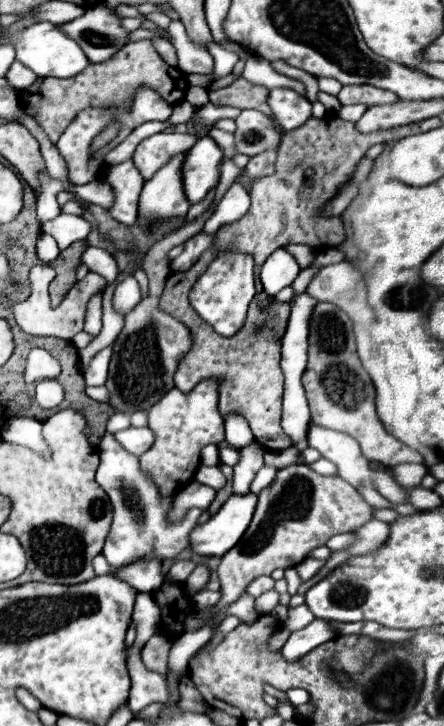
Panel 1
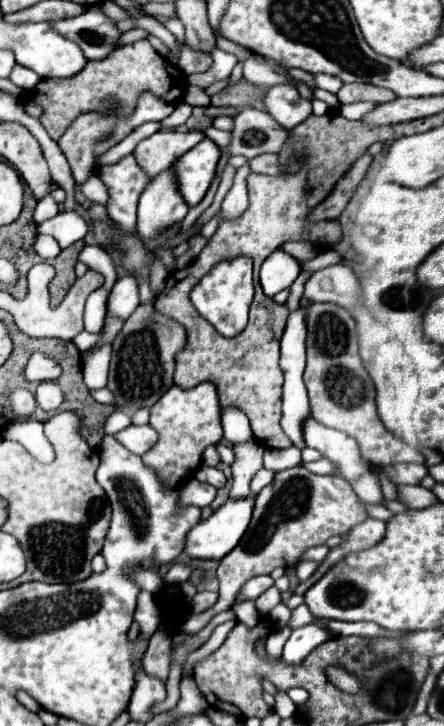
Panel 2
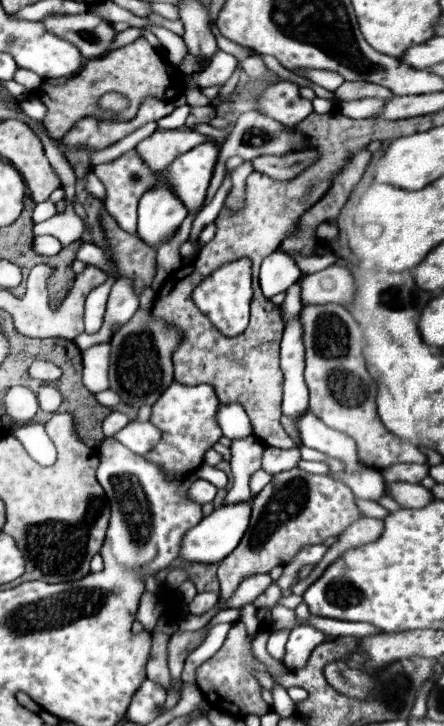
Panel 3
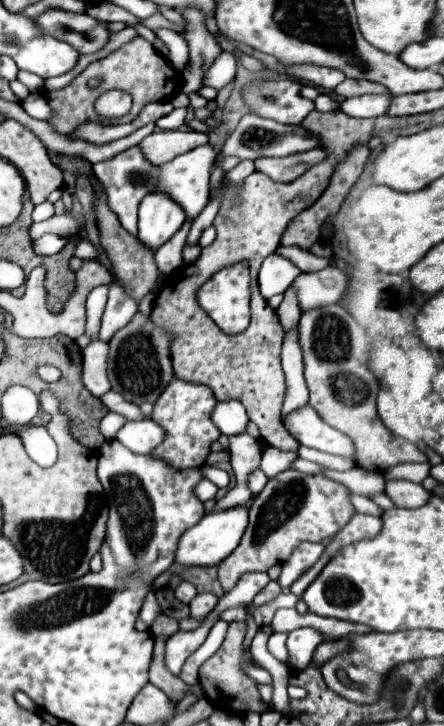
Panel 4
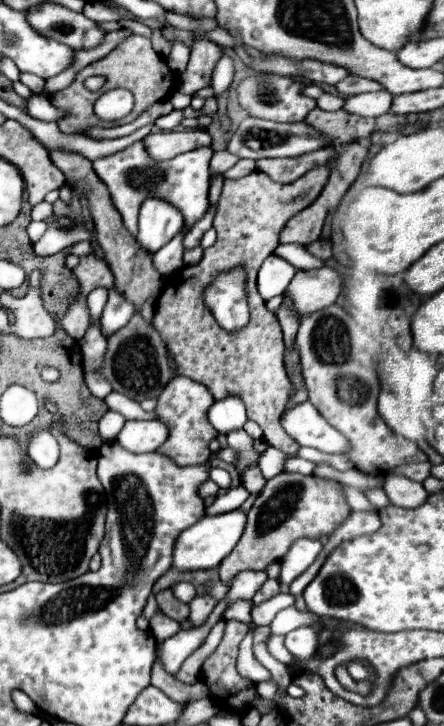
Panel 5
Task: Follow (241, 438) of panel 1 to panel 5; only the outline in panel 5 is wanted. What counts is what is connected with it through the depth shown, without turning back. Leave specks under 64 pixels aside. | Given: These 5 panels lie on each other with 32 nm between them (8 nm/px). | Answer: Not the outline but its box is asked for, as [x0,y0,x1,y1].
[208,396,246,434]

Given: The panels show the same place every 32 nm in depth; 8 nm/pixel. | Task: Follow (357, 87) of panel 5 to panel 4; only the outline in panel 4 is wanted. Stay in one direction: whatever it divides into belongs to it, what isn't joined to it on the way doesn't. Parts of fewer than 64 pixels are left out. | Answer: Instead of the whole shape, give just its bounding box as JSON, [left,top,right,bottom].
[336,80,388,98]

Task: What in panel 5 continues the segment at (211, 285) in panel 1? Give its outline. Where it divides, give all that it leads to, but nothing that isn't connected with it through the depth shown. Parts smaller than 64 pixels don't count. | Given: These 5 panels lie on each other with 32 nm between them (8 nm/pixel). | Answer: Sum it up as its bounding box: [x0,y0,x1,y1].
[204,268,248,330]

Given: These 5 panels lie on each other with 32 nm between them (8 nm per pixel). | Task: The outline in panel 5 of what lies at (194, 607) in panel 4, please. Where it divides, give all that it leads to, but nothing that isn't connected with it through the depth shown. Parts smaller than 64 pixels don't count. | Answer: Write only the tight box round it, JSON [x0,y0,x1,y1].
[190,594,216,628]

